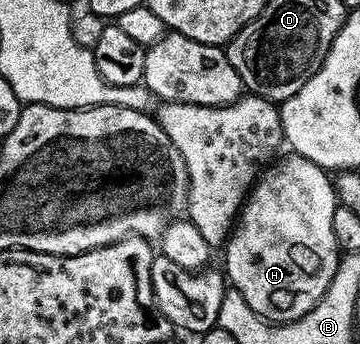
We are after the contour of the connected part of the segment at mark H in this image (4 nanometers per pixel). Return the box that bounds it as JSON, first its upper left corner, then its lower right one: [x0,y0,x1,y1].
[224,154,340,324]

